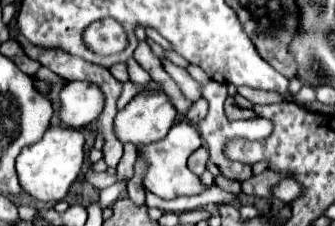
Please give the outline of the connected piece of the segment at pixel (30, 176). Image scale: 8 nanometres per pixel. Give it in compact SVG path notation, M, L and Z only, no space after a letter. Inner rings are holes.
M48 127L48 131L44 133L44 137L38 143L28 145L20 151L20 155L16 159L18 179L20 179L22 189L28 195L32 195L34 199L44 201L44 203L48 203L48 201L58 203L64 199L64 195L68 193L68 187L80 173L82 161L84 161L82 133L74 131L74 129L64 129L64 127Z

